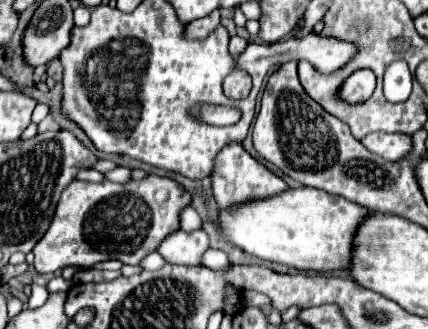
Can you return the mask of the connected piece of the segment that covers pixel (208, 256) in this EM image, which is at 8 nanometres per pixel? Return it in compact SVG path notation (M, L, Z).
M207 250L203 254L203 266L211 268L211 270L227 270L229 268L227 254L221 250Z

